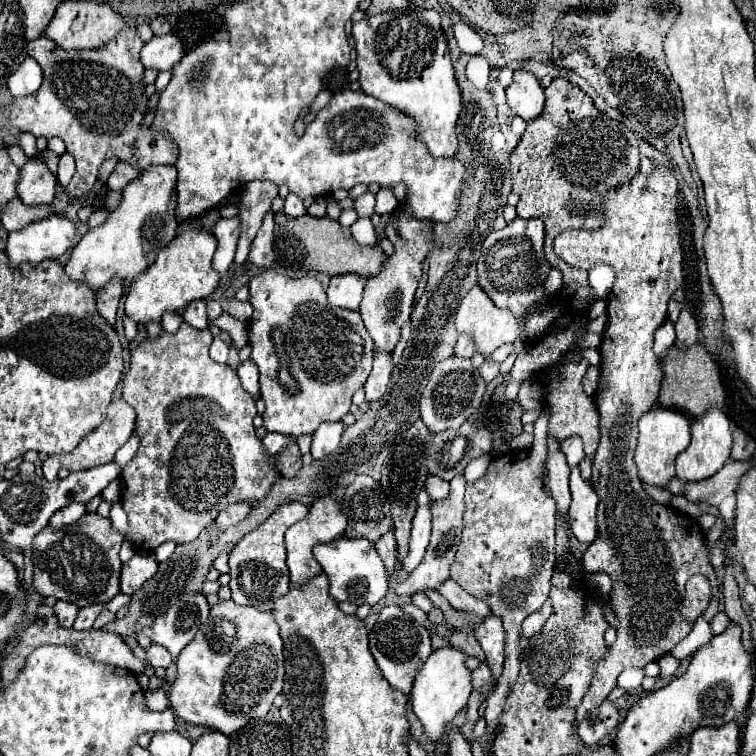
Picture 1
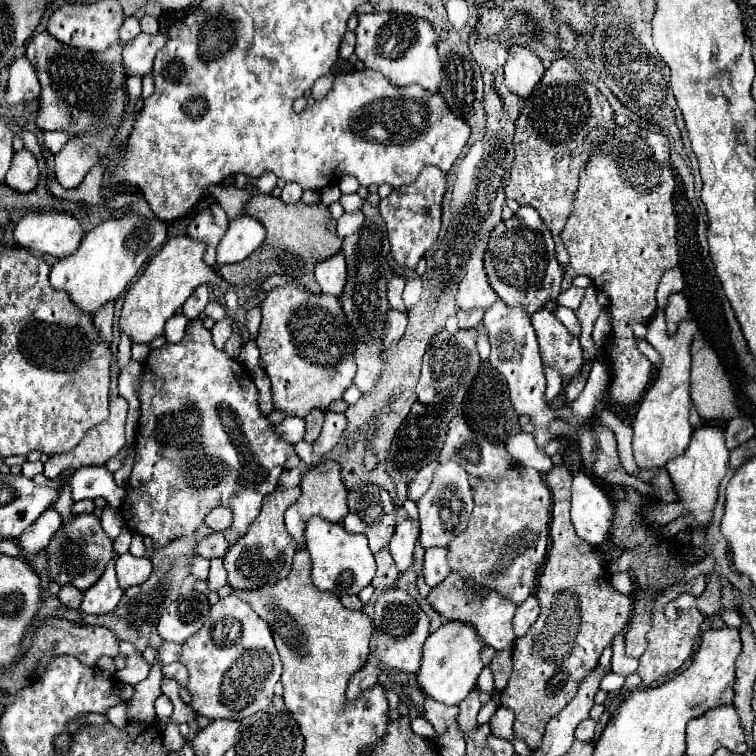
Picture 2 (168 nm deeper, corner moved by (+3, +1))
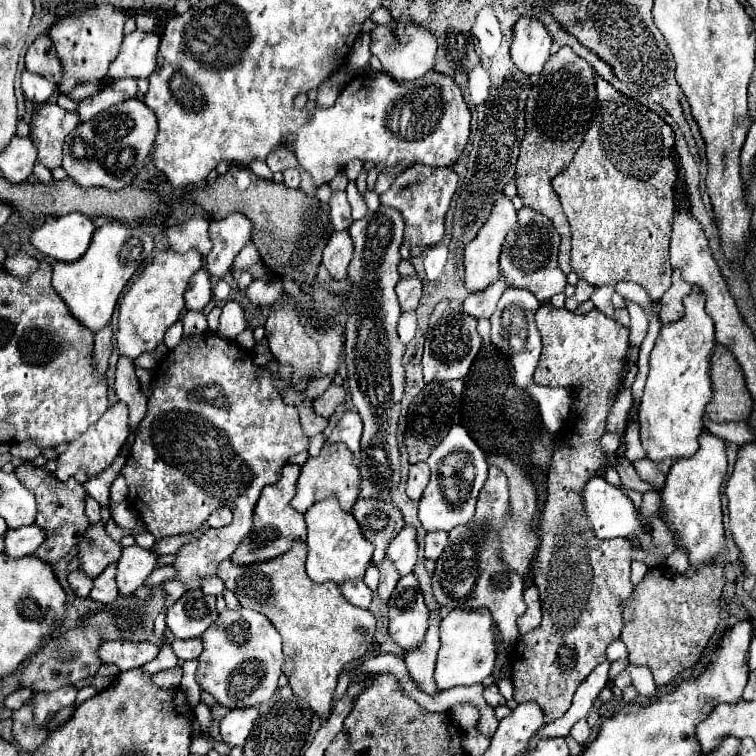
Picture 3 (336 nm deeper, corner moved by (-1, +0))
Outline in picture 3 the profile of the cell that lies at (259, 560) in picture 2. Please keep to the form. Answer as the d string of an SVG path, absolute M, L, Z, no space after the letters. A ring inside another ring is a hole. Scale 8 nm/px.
M287 464L283 468L283 474L279 478L277 484L273 486L265 486L257 506L255 506L255 516L253 516L253 530L247 538L241 540L241 544L237 546L237 550L231 556L231 562L235 566L249 566L249 564L257 564L257 562L269 562L273 558L279 558L281 554L285 554L285 550L289 550L289 546L293 546L293 542L303 542L307 538L307 530L305 530L305 520L303 514L291 508L291 500L295 496L295 484L299 478L299 466L295 464Z

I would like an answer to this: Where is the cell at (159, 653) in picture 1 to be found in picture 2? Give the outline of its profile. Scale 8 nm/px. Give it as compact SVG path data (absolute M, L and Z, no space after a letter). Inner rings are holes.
M163 641L161 647L159 647L159 659L167 665L167 663L173 663L173 661L179 661L179 653L181 653L181 645L177 643L169 643L169 641Z

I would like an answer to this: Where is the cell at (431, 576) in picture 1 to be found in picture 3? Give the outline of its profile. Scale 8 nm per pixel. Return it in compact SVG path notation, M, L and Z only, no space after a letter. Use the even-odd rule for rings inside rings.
M453 426L449 434L433 448L427 458L431 482L419 500L419 520L427 532L449 532L473 520L477 494L487 480L487 462L483 450L471 440L463 426Z

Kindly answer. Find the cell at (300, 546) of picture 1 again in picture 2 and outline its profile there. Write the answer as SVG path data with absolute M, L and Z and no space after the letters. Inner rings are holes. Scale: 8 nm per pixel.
M323 461L321 465L313 467L311 471L307 471L301 477L301 495L299 499L285 511L285 525L289 535L299 543L299 549L305 547L305 539L303 539L303 529L305 529L305 521L313 515L325 517L327 521L339 523L347 513L347 489L345 483L341 479L341 465L337 461Z

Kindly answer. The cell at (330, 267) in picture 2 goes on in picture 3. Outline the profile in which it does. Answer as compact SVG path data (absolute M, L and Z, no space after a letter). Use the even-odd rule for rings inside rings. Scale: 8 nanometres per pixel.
M335 232L323 250L323 266L329 270L333 280L347 278L347 266L353 256L353 242L349 232Z

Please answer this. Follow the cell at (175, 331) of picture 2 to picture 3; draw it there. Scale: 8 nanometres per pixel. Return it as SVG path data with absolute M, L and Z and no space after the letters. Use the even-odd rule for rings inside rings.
M185 312L181 322L183 322L183 334L185 336L207 332L207 316L203 312Z

